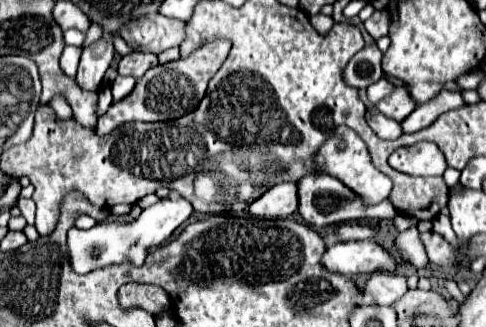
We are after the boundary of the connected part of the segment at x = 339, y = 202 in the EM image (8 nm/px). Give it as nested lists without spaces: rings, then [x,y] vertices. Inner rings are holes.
[[[326,173],[306,175],[298,181],[298,203],[300,203],[298,211],[304,217],[304,221],[308,225],[316,225],[316,227],[358,221],[358,219],[394,219],[398,215],[398,211],[390,203],[390,199],[384,199],[378,205],[366,205],[364,199],[358,197],[352,189],[348,189],[344,183],[340,183],[338,179],[334,179]]]

